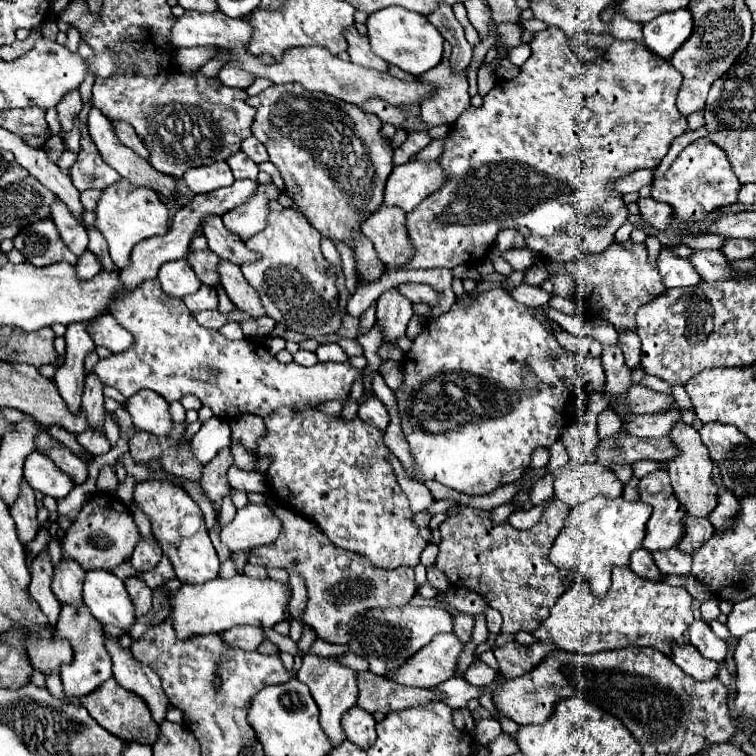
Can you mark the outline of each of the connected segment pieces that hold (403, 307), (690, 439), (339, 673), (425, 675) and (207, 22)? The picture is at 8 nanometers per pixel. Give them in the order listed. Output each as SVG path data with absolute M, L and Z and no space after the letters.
M397 287L385 291L377 299L377 321L383 325L383 341L391 343L405 335L407 323L413 317L411 301L405 299Z
M685 421L677 423L677 427L673 427L673 431L669 431L669 437L673 441L673 445L677 447L677 455L673 455L673 459L665 461L665 469L671 477L671 485L673 491L677 495L677 499L685 505L685 509L691 515L709 515L715 505L717 505L717 487L711 483L711 459L709 459L709 451L707 447L701 443L699 431L693 429L691 425L687 425Z
M305 655L303 665L297 671L297 679L309 687L309 691L311 691L311 695L313 695L313 699L315 699L319 711L321 711L319 723L321 723L321 729L325 731L325 735L329 737L329 743L333 747L341 745L347 739L345 731L341 727L341 717L343 717L345 711L349 711L357 703L355 671L339 665L335 657L323 659L323 657L315 657L315 655Z
M439 633L433 641L407 659L389 679L411 685L411 687L437 687L455 675L459 655L465 649L465 643L455 637L455 633Z
M185 11L181 17L175 19L175 25L169 35L169 45L173 49L199 47L199 45L239 47L247 45L251 37L249 29L251 27L245 25L243 19L227 17L221 11L213 13Z

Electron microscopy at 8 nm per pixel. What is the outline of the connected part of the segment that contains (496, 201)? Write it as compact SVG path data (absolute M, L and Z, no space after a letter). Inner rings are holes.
M547 27L541 33L535 33L535 37L529 43L531 47L531 57L525 61L525 65L521 67L519 75L511 81L503 81L497 83L495 89L491 89L485 97L483 97L483 107L469 107L465 109L457 123L453 125L451 133L445 139L445 151L441 155L441 165L443 169L447 169L449 181L443 189L439 189L437 193L429 195L429 199L425 199L419 207L415 207L411 213L407 213L407 233L409 239L413 243L413 257L411 261L407 261L405 269L427 269L425 265L435 265L435 267L447 267L453 269L461 263L475 263L481 257L485 257L485 253L491 249L497 233L505 227L515 227L517 231L521 231L525 235L527 247L537 251L541 257L545 259L553 259L553 261L575 261L581 259L581 254L593 255L601 253L605 247L609 247L615 241L615 233L617 229L627 221L629 211L627 205L623 201L619 201L619 195L607 193L605 185L609 181L615 181L623 175L629 175L637 169L655 169L657 163L661 163L661 159L665 157L665 151L669 151L669 143L677 137L683 135L687 131L687 119L679 115L677 107L675 107L675 97L677 91L681 87L681 73L675 71L675 67L667 61L661 59L659 55L655 57L647 47L639 45L637 41L619 41L613 39L611 35L593 35L593 33L577 33L573 39L569 39L559 27ZM573 41L581 41L589 47L599 47L605 53L595 57L593 61L581 61L573 49ZM589 213L601 213L603 217L603 225L601 227L591 227L587 225L585 217Z

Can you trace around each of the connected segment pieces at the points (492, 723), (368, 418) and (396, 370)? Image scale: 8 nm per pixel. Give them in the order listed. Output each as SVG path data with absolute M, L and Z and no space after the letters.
M489 717L489 719L475 721L473 735L475 735L475 739L477 739L481 745L487 745L487 743L491 743L493 739L497 739L499 733L501 733L501 725L499 725L497 719Z
M369 397L365 403L361 403L359 407L359 417L369 423L369 425L375 425L379 429L385 429L389 425L389 411L387 407L383 405L383 401L379 397Z
M383 361L383 363L379 365L379 373L383 375L385 383L387 383L391 389L395 389L395 387L401 385L401 379L403 379L403 369L401 369L401 365L387 365L387 361Z

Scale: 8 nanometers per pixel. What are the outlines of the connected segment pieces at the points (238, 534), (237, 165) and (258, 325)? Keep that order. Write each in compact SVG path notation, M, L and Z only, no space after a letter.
M247 505L219 533L221 543L231 551L245 551L273 543L281 533L281 523L267 505Z
M243 151L231 155L227 159L227 163L229 163L235 179L257 179L257 173L259 173L257 163L253 163Z
M264 315L257 319L242 321L240 325L246 338L252 336L252 338L264 339L265 336L273 332L276 322L269 316Z

